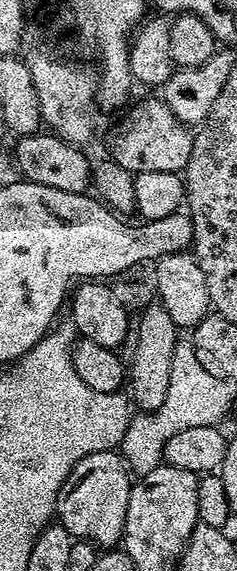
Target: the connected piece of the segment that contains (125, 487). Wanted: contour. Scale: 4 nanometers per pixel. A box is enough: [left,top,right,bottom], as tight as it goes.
[55,450,131,549]

